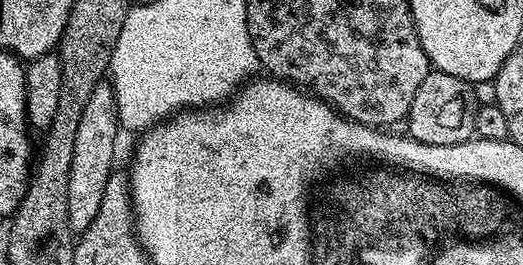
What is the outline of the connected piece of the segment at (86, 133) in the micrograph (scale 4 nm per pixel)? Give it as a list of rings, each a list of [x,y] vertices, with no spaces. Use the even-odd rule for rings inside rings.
[[[104,80],[97,88],[93,88],[93,96],[89,96],[89,104],[85,107],[85,113],[81,116],[81,125],[77,128],[77,140],[73,144],[73,164],[69,168],[69,224],[72,231],[82,232],[93,224],[97,212],[101,208],[101,196],[105,196],[105,184],[113,173],[111,166],[115,162],[115,141],[121,135],[119,117],[117,116],[117,100],[115,90],[110,81]]]

